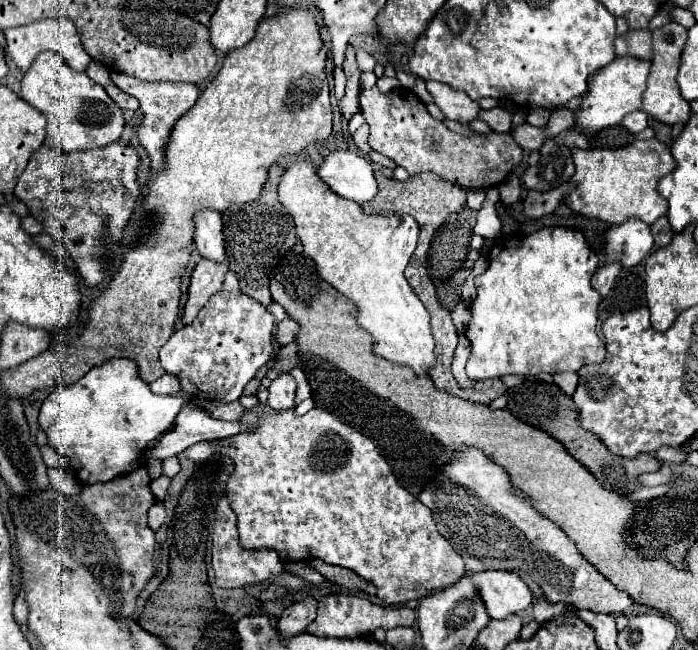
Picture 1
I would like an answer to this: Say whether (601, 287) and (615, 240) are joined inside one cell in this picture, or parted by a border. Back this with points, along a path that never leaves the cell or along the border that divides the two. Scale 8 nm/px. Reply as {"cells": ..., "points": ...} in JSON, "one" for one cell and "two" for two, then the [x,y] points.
{"cells":"two","points":[[600,263],[608,264],[618,262],[620,263],[621,268]]}

